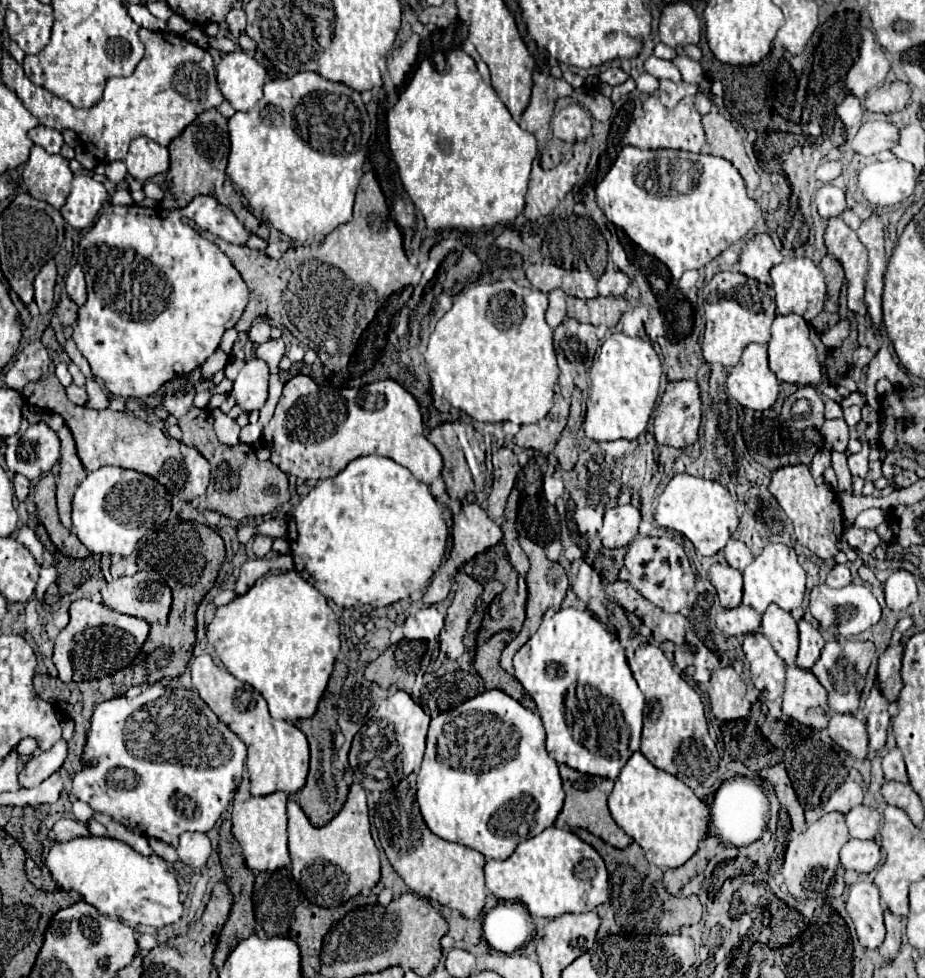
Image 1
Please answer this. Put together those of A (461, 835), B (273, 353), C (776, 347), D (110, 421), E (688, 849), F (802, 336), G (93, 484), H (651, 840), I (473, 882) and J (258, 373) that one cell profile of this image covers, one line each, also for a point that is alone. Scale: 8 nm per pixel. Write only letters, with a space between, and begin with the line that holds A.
A
B
C F
D
E H
G
I
J

